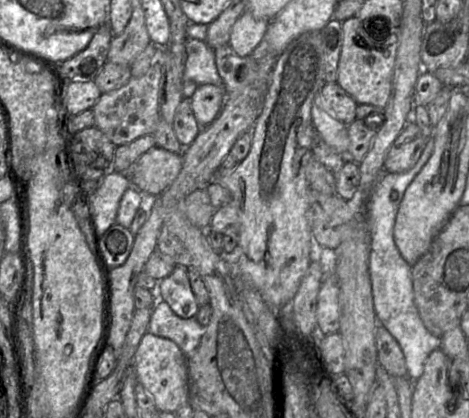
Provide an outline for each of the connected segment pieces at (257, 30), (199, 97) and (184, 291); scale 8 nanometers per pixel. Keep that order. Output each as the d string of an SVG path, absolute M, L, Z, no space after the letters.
M245 10L233 24L229 45L240 57L250 56L263 39L269 21L255 18Z
M199 85L190 98L195 118L201 127L210 125L221 112L225 102L223 86Z
M176 265L168 277L158 281L157 297L167 302L176 315L191 318L197 314L200 306L192 290L187 267Z

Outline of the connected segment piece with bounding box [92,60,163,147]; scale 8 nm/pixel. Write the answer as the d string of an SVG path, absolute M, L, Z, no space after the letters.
M156 62L141 77L131 77L124 86L104 93L93 106L95 125L116 146L129 144L136 139L153 134L160 120L159 86L163 65Z

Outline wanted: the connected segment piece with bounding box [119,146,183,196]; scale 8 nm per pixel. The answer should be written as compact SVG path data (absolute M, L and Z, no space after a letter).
M154 147L150 149L148 152L143 154L129 169L127 172L119 172L125 173L128 175L130 179L130 186L137 188L142 194L148 194L153 196L159 196L163 193L177 178L180 173L183 165L182 154L173 153L167 151L161 147Z

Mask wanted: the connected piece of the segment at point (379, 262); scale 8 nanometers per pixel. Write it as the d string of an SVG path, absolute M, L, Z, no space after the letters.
M432 135L432 137L429 138L429 140L427 141L419 160L410 170L404 173L383 173L369 192L362 192L368 195L360 199L360 201L363 203L362 212L360 213L360 215L365 218L371 235L369 269L375 314L378 323L383 325L400 345L407 367L406 377L410 376L414 380L418 380L422 375L424 371L425 361L429 354L433 350L436 350L441 347L441 338L432 335L425 328L422 320L420 319L418 310L414 303L413 283L411 277L412 267L403 259L394 242L394 225L396 215L406 189L413 181L413 179L417 176L417 174L422 170L424 165L427 163L433 153L433 150L434 139Z

